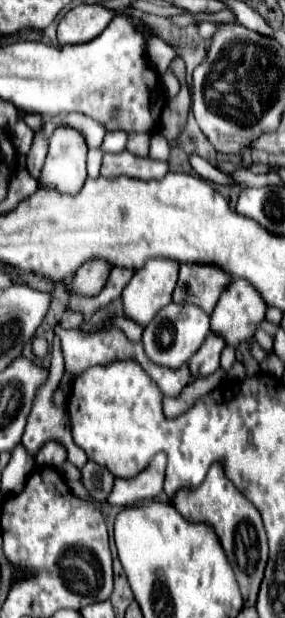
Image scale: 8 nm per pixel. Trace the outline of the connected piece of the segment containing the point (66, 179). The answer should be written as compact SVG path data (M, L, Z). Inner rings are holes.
M61 125L49 137L49 153L39 183L47 183L61 193L75 195L87 179L87 141L67 125Z

